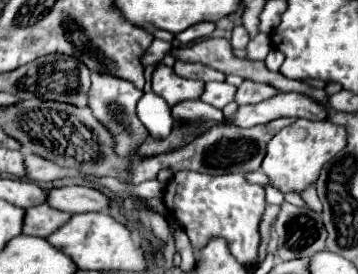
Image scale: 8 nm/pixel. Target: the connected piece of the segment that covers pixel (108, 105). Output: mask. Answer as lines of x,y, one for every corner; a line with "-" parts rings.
98,71
90,73
90,81
92,85
88,91
88,107
94,111
98,121
114,129
114,137
118,137
118,153
130,153
130,149
134,149
134,145
138,145
138,141
142,141
142,137
146,137
148,133
136,115
136,103
142,97
142,91
136,89
134,83
126,79
98,73

